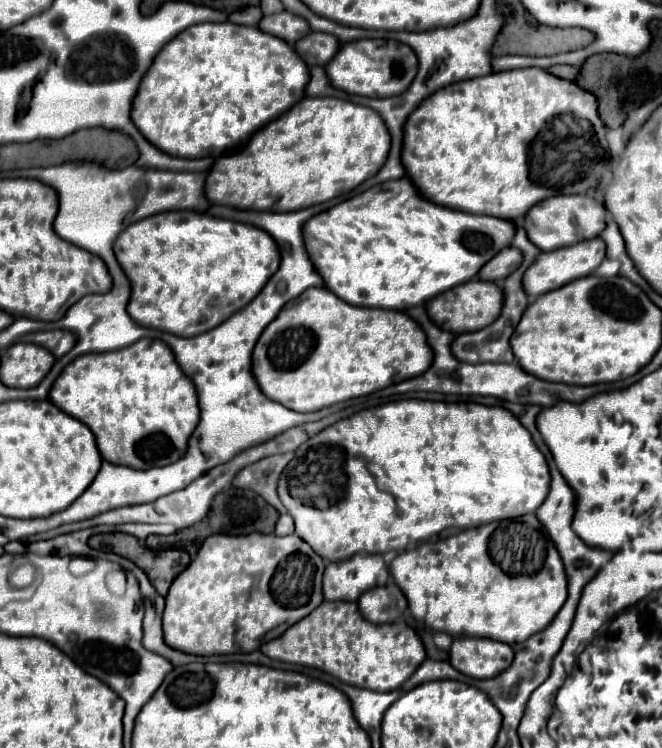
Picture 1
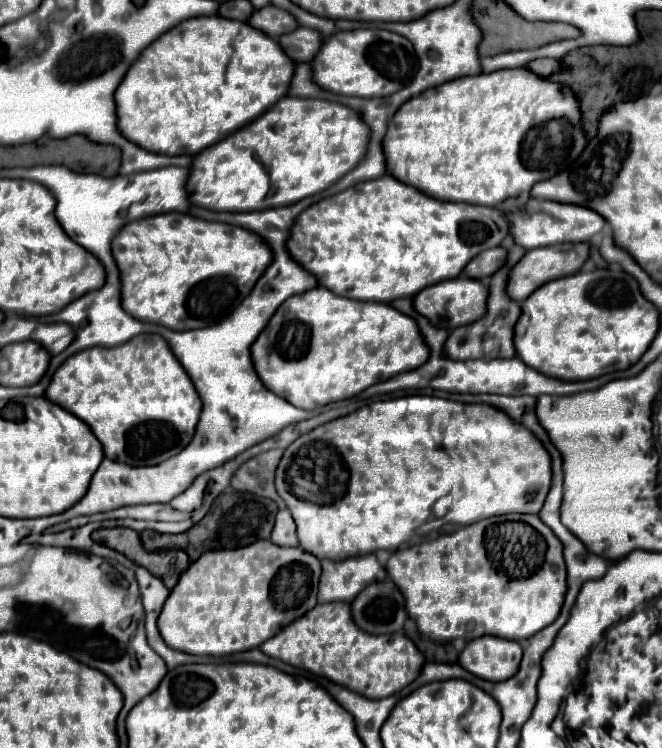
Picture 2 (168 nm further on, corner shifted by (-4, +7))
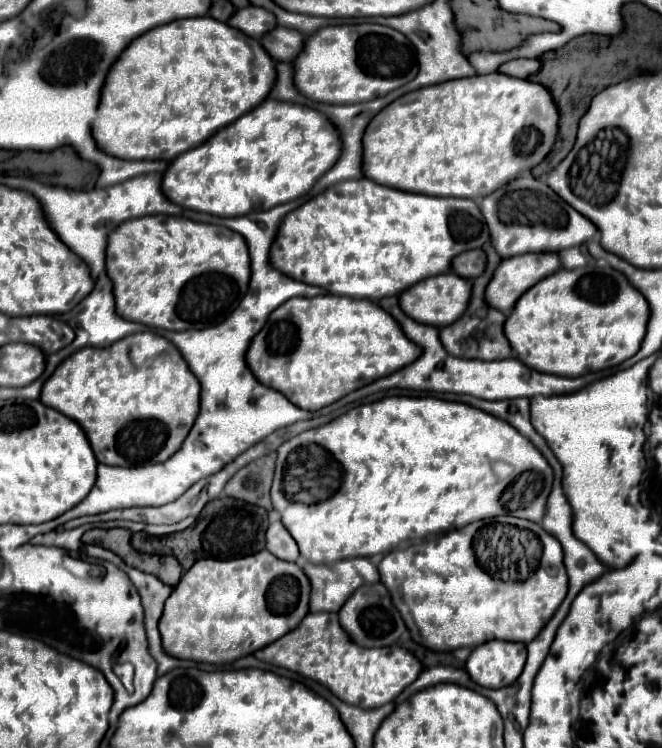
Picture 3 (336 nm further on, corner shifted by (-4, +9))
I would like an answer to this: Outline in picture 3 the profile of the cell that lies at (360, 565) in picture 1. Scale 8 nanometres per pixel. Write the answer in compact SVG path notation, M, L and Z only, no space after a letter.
M347 558L339 560L335 564L311 564L303 562L305 574L309 574L309 580L313 584L313 594L309 602L311 612L339 612L339 608L345 604L345 600L363 584L379 582L377 568L369 562L369 558Z

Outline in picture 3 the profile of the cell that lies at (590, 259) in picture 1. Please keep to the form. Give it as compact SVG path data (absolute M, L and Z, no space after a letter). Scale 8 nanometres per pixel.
M529 252L503 258L487 286L489 306L497 306L507 316L523 292L559 268L561 258L557 252Z

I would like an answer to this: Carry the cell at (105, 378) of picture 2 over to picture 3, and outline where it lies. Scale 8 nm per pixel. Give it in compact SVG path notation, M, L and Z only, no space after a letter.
M139 332L113 346L81 348L65 358L45 382L39 400L61 410L61 414L73 418L85 430L101 464L143 466L165 462L181 448L199 414L199 382L169 340L151 332Z

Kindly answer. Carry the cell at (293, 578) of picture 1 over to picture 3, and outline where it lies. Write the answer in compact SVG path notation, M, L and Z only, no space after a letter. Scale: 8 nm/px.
M269 550L233 560L201 558L191 566L191 570L183 574L181 582L173 588L171 596L165 602L165 610L159 620L163 648L167 654L183 660L211 664L235 662L237 658L253 654L255 650L275 642L289 630L297 628L297 624L309 612L309 594L311 582L303 568L297 562L287 562L273 556Z

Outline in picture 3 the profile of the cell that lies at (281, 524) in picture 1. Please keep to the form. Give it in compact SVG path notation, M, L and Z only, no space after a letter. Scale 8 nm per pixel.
M273 522L267 530L267 550L271 554L275 554L277 558L285 558L291 562L299 560L299 550L297 550L297 542L293 540L293 536L289 534L289 530L285 530L283 522Z

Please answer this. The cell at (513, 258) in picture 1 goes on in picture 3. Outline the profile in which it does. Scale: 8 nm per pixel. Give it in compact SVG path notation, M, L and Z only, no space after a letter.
M469 250L465 254L459 254L451 266L455 274L461 274L461 278L467 280L479 278L485 272L485 268L487 268L487 256L483 250Z

